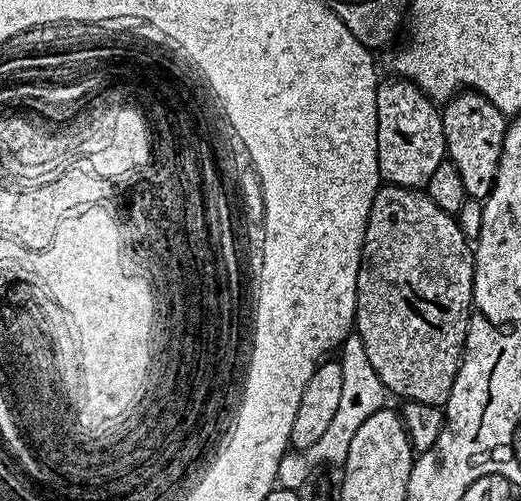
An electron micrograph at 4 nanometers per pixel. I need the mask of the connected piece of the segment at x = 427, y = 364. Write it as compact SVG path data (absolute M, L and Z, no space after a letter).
M379 185L376 196L372 200L372 208L368 212L368 228L364 232L360 272L356 276L356 312L354 313L354 330L364 349L368 352L369 363L375 368L380 380L391 395L399 394L399 399L408 402L419 402L429 406L445 407L448 396L452 392L452 384L456 380L458 365L462 362L462 348L466 345L466 333L470 327L470 308L474 305L474 250L471 239L464 236L455 215L444 212L444 208L436 208L434 201L426 195L425 189L413 190L403 186Z

